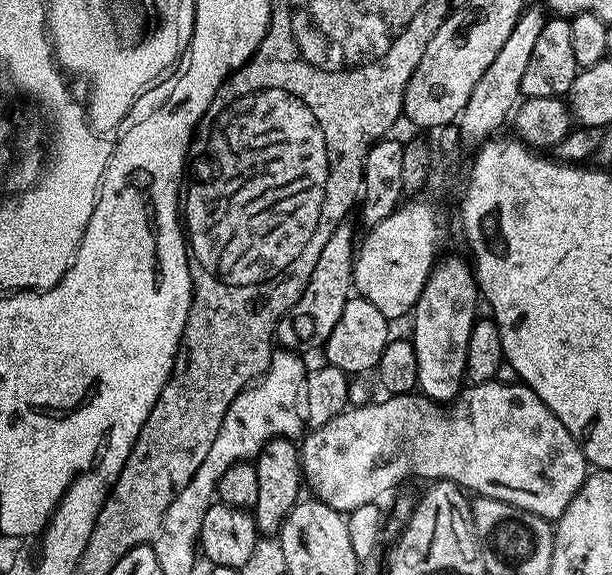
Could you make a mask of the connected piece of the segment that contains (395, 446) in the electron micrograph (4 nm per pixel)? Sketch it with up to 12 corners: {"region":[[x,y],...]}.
{"region":[[522,382],[347,407],[305,487],[347,514],[409,476],[557,521],[587,458]]}

